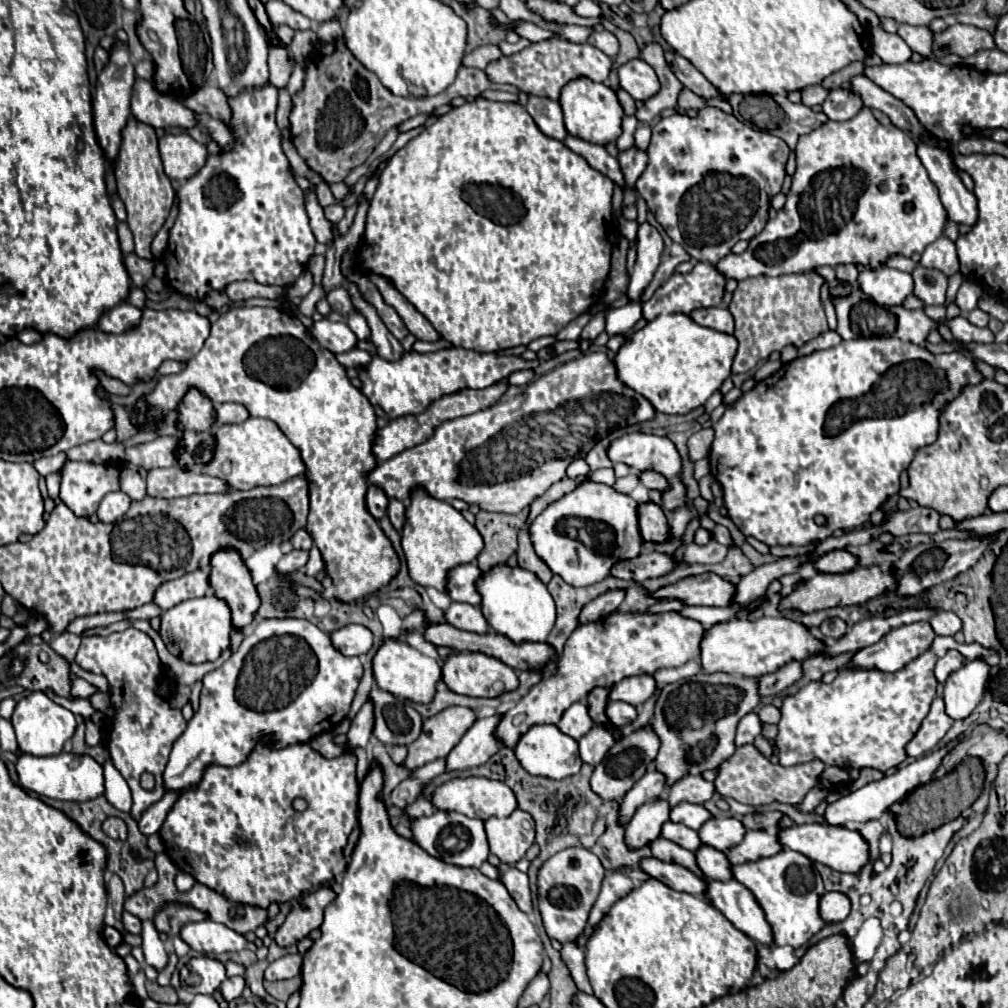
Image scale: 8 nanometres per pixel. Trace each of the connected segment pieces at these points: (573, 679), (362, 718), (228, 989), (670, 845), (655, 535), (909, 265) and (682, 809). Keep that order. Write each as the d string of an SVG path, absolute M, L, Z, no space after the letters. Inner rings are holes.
M678 612L610 614L608 618L580 624L568 638L556 672L552 676L544 676L512 710L500 718L496 738L502 746L514 748L520 736L524 736L532 726L558 724L562 714L574 702L584 702L588 692L596 686L610 688L628 676L654 674L660 668L682 666L688 660L698 660L702 636L702 624L682 618Z
M364 702L364 706L352 720L348 732L348 750L354 750L356 746L366 748L370 736L372 736L372 702Z
M234 976L234 978L226 978L220 986L220 992L222 996L228 1000L228 1002L234 1002L236 998L242 996L244 992L244 978L242 976Z
M658 838L650 844L652 856L662 860L662 862L674 862L680 864L684 868L688 868L690 872L694 872L696 876L702 876L702 870L696 866L696 856L690 850L684 850L682 846L676 846L674 842L668 842L664 838Z
M654 502L638 504L638 526L644 540L650 540L650 542L668 540L668 518L664 510Z
M892 256L892 258L888 258L886 264L890 268L898 268L902 272L912 272L916 268L916 262L912 258L906 258L906 256Z
M680 802L670 810L670 820L672 822L682 822L692 830L700 830L700 826L710 818L712 814L700 806L700 804L690 804L690 802Z

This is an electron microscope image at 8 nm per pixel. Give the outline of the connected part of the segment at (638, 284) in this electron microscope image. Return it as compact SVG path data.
M648 222L638 228L638 258L634 264L634 270L630 274L630 284L626 296L630 302L638 302L644 288L650 284L658 264L660 264L660 254L662 254L662 238L654 226Z

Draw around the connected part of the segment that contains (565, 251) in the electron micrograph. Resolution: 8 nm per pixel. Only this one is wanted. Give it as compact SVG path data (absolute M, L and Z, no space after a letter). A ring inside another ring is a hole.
M476 98L474 102L466 102L464 106L452 108L448 114L440 116L390 158L388 166L380 172L378 188L366 212L364 240L356 250L356 260L364 274L386 278L440 332L440 336L454 346L476 352L498 352L504 348L528 346L536 338L558 334L576 316L588 312L594 304L594 288L596 300L600 298L610 272L610 254L618 240L618 228L612 216L612 190L614 182L610 178L590 168L582 156L568 150L560 140L542 134L524 106Z

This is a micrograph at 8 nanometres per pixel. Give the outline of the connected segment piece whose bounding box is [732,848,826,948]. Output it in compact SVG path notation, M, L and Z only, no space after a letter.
M784 848L782 852L770 858L734 866L732 872L734 872L734 878L742 882L764 908L766 918L774 930L776 946L788 944L792 948L800 948L816 932L820 932L826 926L826 922L820 918L820 912L818 912L818 902L820 902L820 896L824 894L824 884L812 860L808 860L804 854Z

